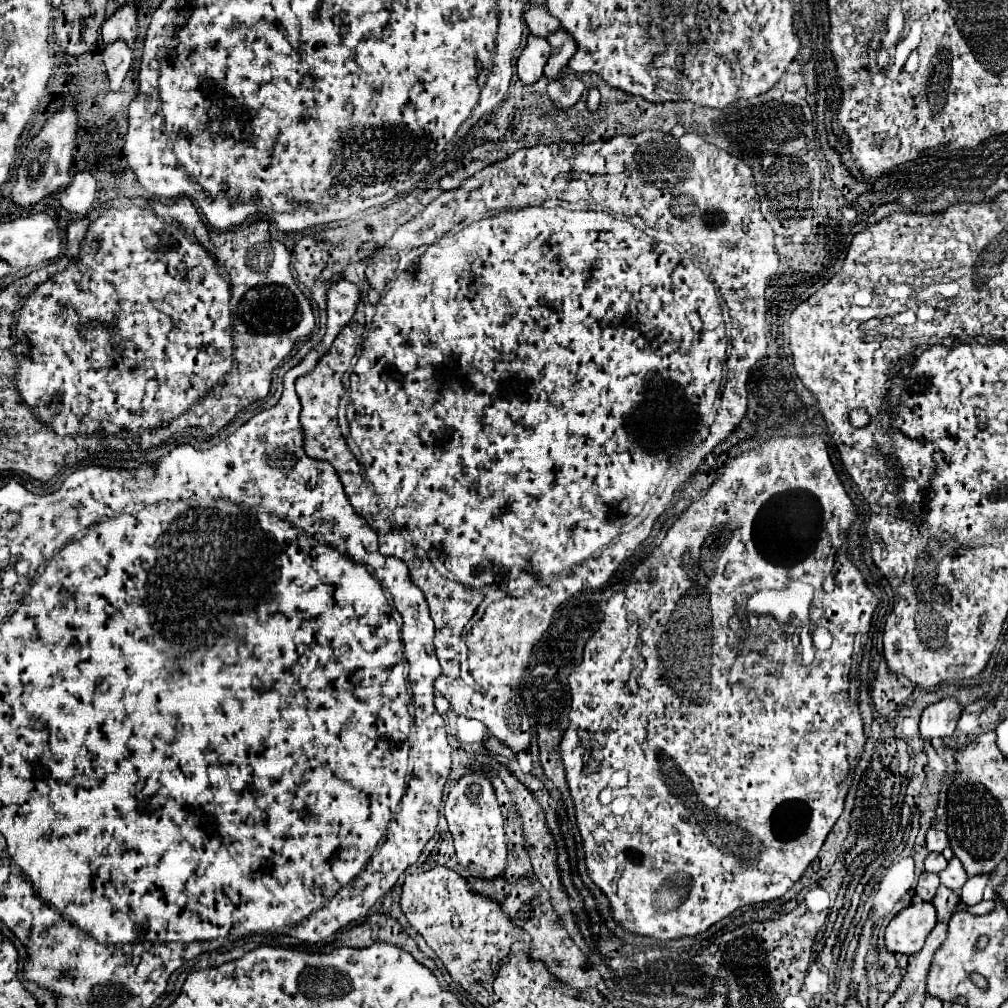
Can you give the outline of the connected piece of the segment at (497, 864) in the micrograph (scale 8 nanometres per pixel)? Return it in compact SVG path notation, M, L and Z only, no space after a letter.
M479 773L461 777L447 795L445 819L453 835L457 859L469 871L469 875L491 881L501 877L507 867L507 839L503 831L503 815L495 799L491 781Z

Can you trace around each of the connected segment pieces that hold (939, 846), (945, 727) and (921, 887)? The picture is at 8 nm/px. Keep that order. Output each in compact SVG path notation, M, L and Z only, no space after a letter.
M937 829L927 831L927 849L929 851L941 853L947 845L949 845L949 841L947 841L947 835L943 831L937 831Z
M947 695L947 697L931 703L929 707L925 707L925 711L921 715L921 723L919 723L921 737L925 741L951 737L957 727L957 721L961 717L961 711L963 709L961 709L957 697L953 697L953 695Z
M921 873L919 875L919 881L917 881L917 887L915 887L915 893L921 901L931 901L935 897L935 891L939 887L939 875L935 873Z

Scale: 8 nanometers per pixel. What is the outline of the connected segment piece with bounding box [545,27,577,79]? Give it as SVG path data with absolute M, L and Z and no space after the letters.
M559 27L557 33L551 33L547 41L551 45L551 55L545 65L545 75L549 79L555 79L561 73L561 69L567 65L567 61L575 55L577 45L575 45L575 39L563 27Z

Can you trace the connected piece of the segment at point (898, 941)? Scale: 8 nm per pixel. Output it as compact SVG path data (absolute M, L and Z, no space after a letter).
M917 903L905 907L891 919L885 929L887 951L905 955L919 953L935 921L935 907L931 903Z

